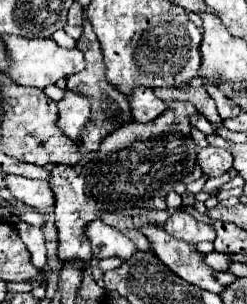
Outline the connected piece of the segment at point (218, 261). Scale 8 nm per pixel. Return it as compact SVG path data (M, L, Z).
M210 252L210 254L204 254L204 260L206 260L206 266L210 266L212 270L226 270L228 264L230 264L230 258L228 254L220 254L220 252Z

